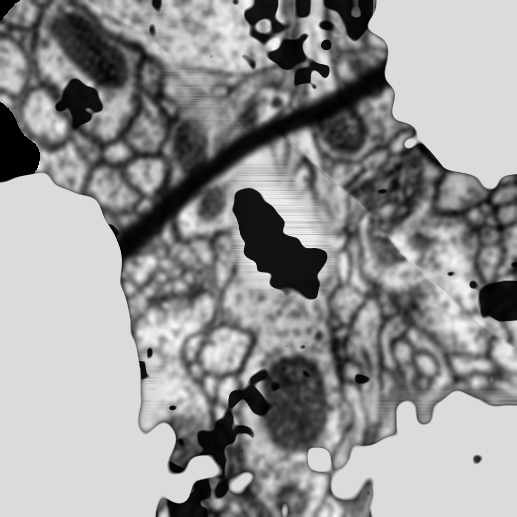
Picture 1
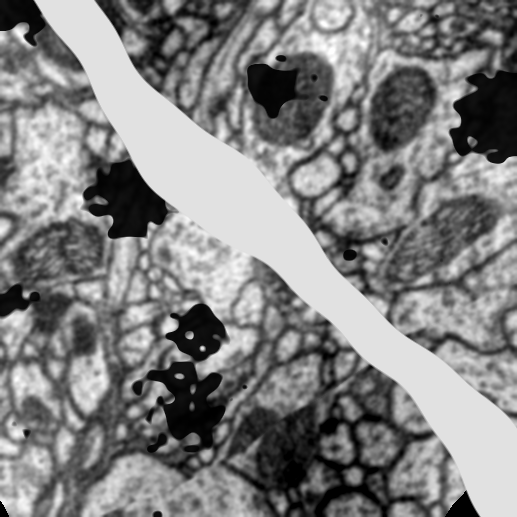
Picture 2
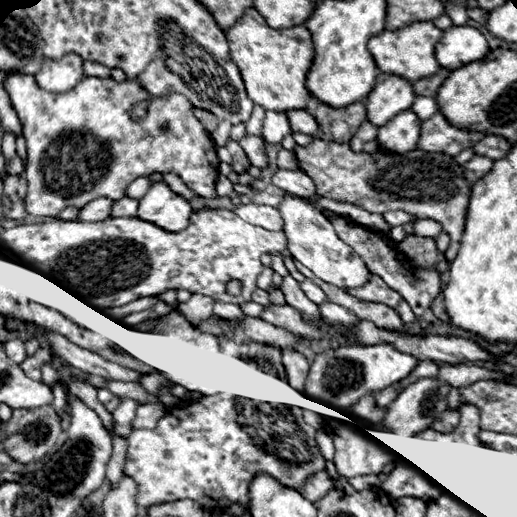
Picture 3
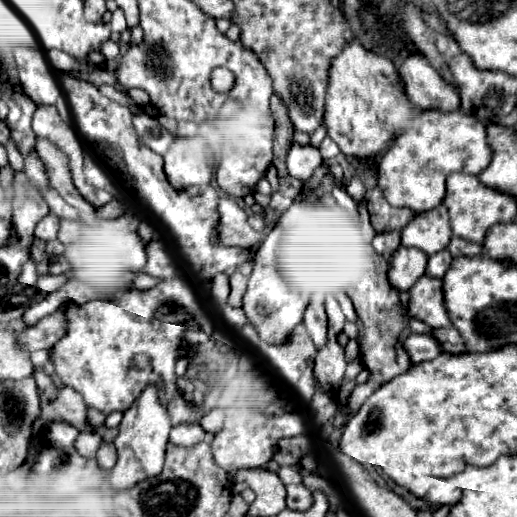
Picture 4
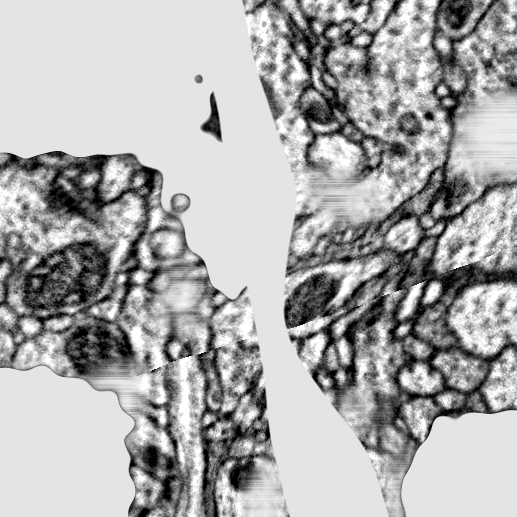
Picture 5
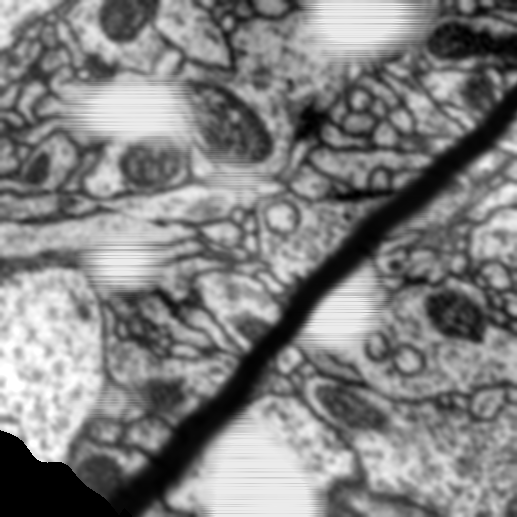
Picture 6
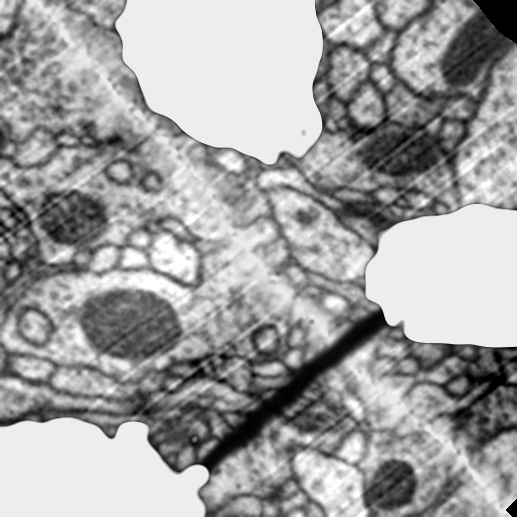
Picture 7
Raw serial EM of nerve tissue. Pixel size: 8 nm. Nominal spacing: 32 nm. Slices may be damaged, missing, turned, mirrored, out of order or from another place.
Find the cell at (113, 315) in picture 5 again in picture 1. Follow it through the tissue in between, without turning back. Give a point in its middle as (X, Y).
(342, 173)

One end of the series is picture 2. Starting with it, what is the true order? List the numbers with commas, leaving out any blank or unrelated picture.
2, 3, 7, 1, 6, 4, 5

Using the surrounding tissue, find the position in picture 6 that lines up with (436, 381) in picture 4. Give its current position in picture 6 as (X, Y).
(79, 385)

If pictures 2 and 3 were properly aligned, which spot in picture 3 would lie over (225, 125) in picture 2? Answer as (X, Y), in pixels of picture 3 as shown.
(150, 309)

